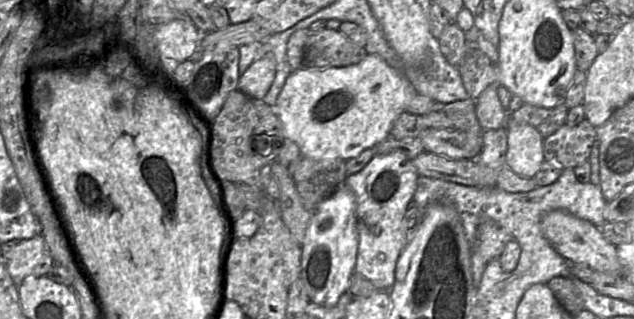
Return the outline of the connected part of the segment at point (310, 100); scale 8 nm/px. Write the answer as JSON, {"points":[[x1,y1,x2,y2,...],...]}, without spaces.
{"points":[[367,54,359,63,324,69,302,66,293,70,285,81,276,102,276,115,283,126,284,139,294,141,303,156,313,160,350,160,387,137,401,113,417,94,413,85,399,71,377,54]]}

